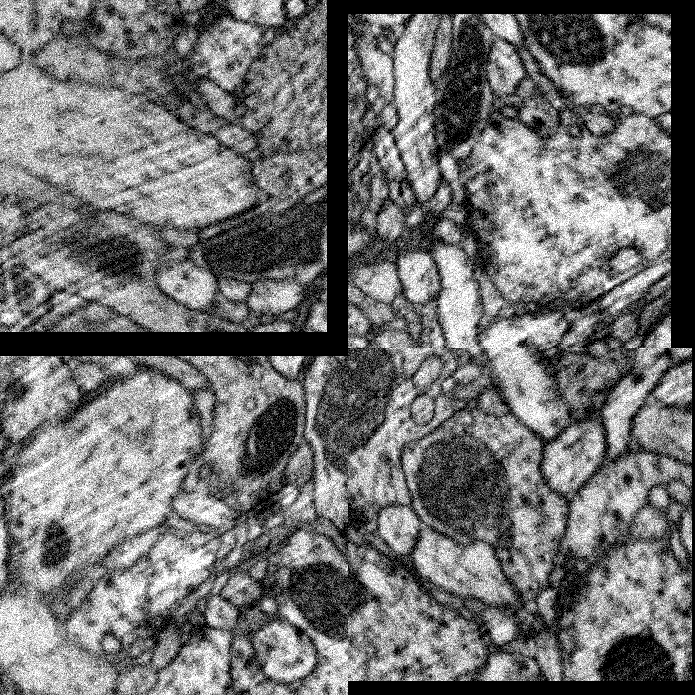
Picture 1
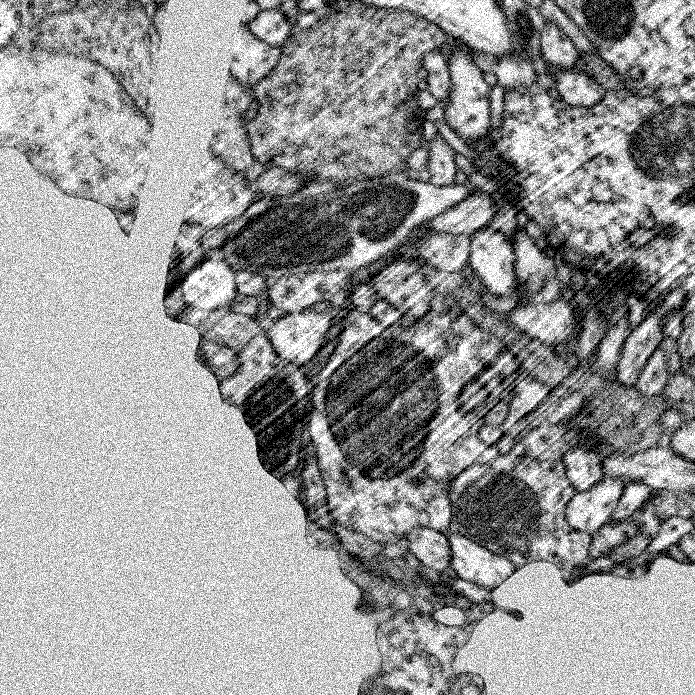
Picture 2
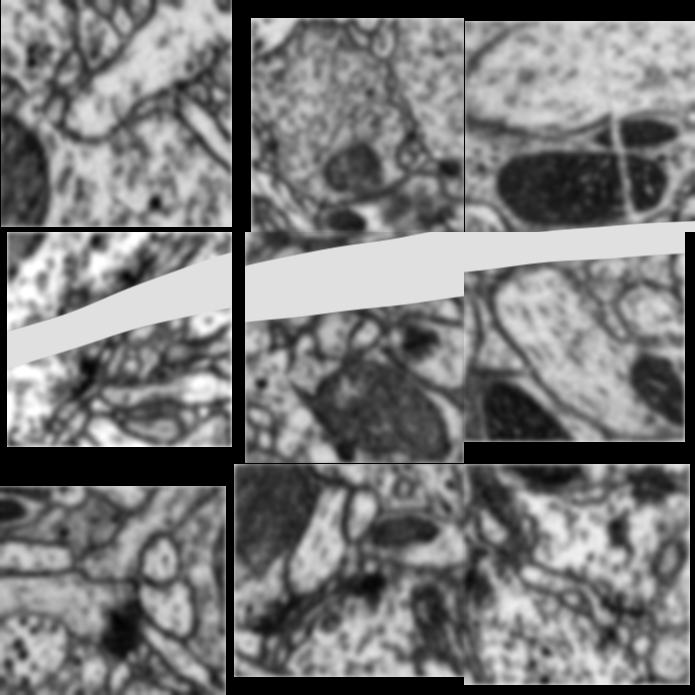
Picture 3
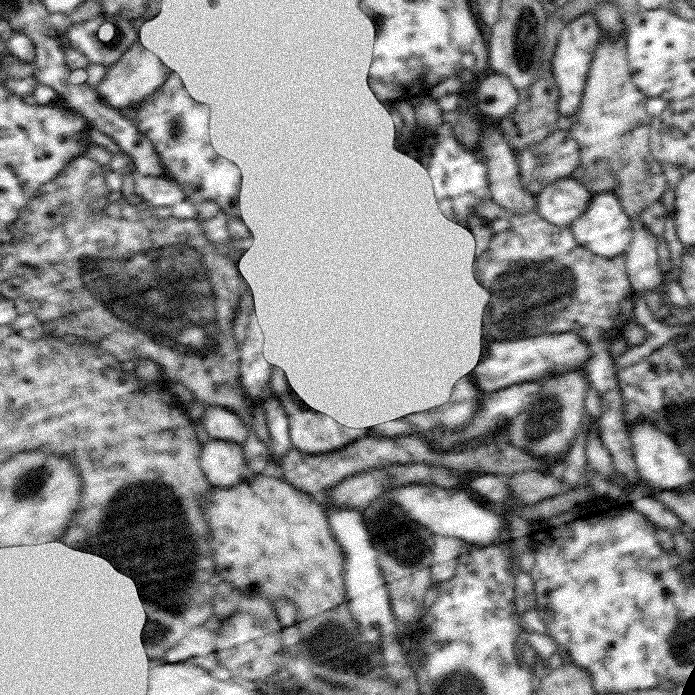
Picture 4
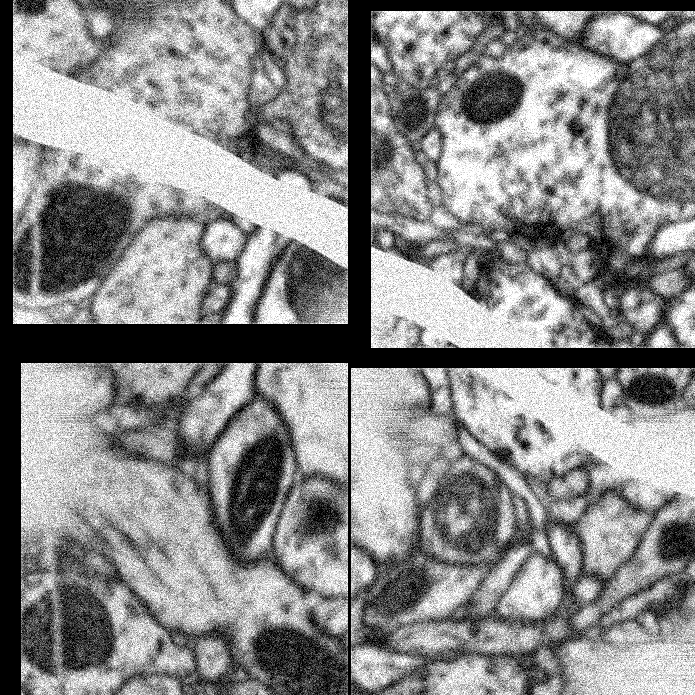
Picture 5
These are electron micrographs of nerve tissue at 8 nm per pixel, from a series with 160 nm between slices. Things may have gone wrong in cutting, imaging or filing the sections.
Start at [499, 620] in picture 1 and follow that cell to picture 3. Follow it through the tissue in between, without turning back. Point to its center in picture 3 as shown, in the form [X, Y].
[249, 644]

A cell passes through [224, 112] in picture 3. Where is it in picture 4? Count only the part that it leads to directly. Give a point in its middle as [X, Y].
[164, 191]

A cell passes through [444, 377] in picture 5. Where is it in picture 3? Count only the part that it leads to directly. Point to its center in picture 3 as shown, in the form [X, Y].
[198, 388]

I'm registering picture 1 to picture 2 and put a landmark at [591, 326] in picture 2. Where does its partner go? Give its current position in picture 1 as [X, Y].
[527, 338]

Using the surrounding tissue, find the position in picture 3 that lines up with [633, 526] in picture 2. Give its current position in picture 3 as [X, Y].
[126, 630]

